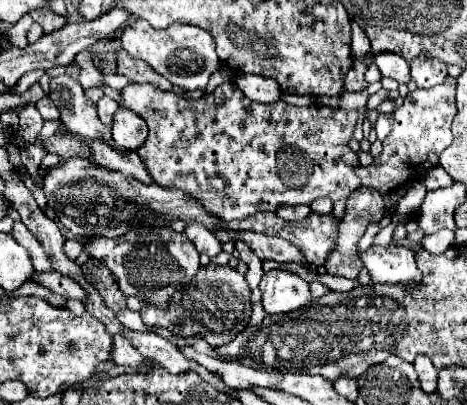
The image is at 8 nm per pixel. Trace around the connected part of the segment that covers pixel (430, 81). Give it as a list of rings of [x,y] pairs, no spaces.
[[[413,60],[411,62],[411,78],[417,88],[433,88],[443,84],[447,78],[447,66],[439,60]]]

